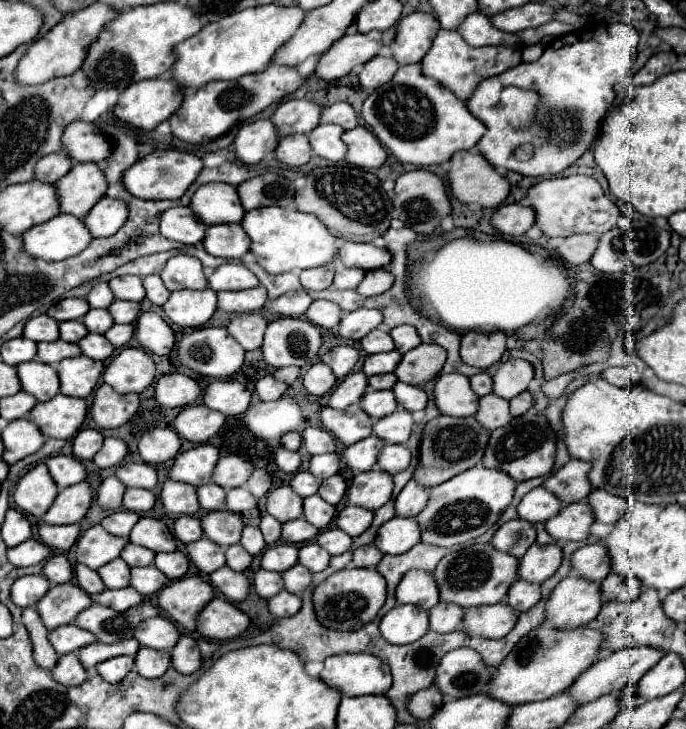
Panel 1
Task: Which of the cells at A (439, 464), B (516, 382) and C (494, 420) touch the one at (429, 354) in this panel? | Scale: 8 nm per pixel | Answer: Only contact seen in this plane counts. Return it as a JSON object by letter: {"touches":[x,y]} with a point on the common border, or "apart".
{"A":"apart","B":"apart","C":"apart"}

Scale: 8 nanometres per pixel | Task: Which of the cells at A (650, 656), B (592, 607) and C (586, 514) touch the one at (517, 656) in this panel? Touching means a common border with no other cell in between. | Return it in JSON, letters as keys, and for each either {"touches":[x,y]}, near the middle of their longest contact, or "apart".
{"A":{"touches":[581,673]},"B":{"touches":[568,628]},"C":"apart"}

